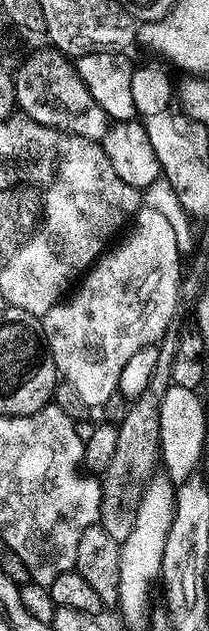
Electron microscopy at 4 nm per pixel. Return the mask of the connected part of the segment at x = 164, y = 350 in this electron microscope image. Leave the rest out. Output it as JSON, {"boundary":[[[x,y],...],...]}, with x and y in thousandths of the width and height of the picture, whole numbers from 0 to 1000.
{"boundary":[[[809,525],[785,539],[761,542],[756,575],[737,582],[737,594],[689,624],[651,637],[617,640],[612,656],[565,667],[565,704],[545,715],[545,727],[526,727],[526,740],[488,751],[478,762],[478,834],[526,848],[526,854],[584,859],[641,842],[660,823],[660,803],[708,770],[708,756],[742,751],[766,731],[766,647],[794,620],[823,610],[823,577],[852,556],[861,528]]]}

